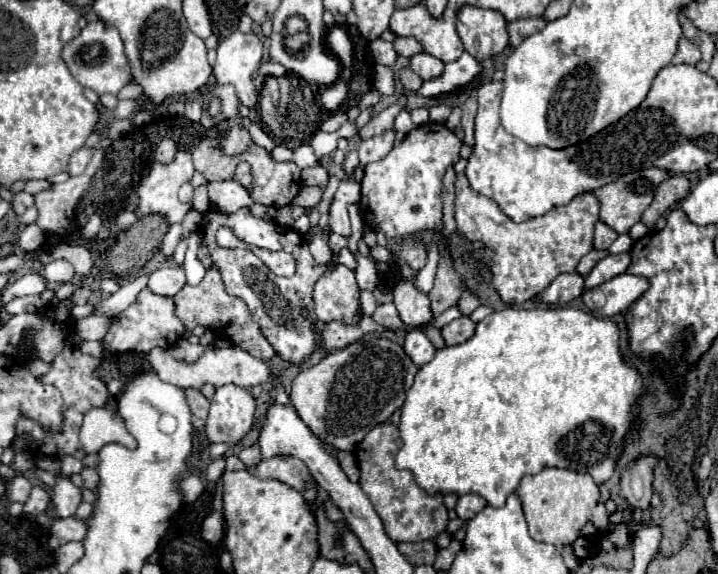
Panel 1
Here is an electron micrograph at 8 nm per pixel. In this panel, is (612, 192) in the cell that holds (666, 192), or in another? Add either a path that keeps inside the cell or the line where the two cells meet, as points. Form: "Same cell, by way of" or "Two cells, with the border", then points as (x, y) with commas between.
Two cells, with the border (640, 221), (647, 207), (653, 202), (657, 187), (670, 176)

